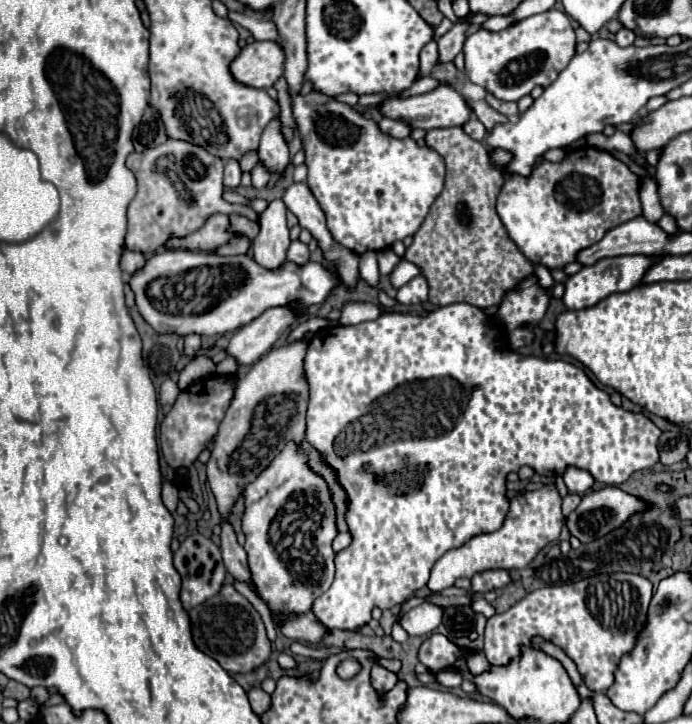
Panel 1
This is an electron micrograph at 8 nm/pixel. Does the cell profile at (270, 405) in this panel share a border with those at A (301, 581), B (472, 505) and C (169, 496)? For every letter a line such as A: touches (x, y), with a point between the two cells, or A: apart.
A: touches (269, 464)
B: touches (308, 388)
C: apart

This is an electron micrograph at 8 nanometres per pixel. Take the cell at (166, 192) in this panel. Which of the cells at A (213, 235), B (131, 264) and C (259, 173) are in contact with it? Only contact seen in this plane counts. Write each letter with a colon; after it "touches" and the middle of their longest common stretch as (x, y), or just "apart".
A: touches (197, 228)
B: touches (136, 250)
C: apart

